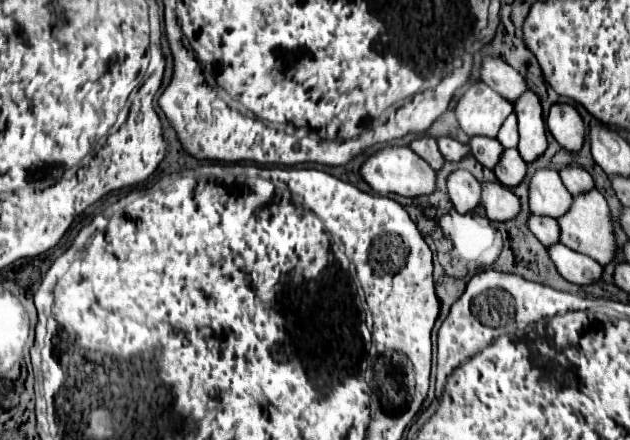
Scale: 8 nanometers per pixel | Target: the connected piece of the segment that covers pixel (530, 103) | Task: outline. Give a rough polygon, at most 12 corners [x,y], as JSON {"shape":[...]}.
{"shape":[[525,91],[515,101],[519,153],[531,163],[547,149],[539,97]]}

